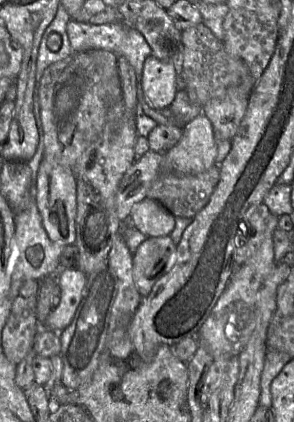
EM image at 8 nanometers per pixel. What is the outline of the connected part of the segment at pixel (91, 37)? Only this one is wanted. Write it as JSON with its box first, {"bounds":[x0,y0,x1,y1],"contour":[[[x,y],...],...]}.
{"bounds":[66,19,152,84],"contour":[[[70,19],[66,26],[72,52],[106,49],[124,56],[133,67],[137,84],[141,84],[143,65],[152,49],[145,37],[123,20],[95,25]]]}

